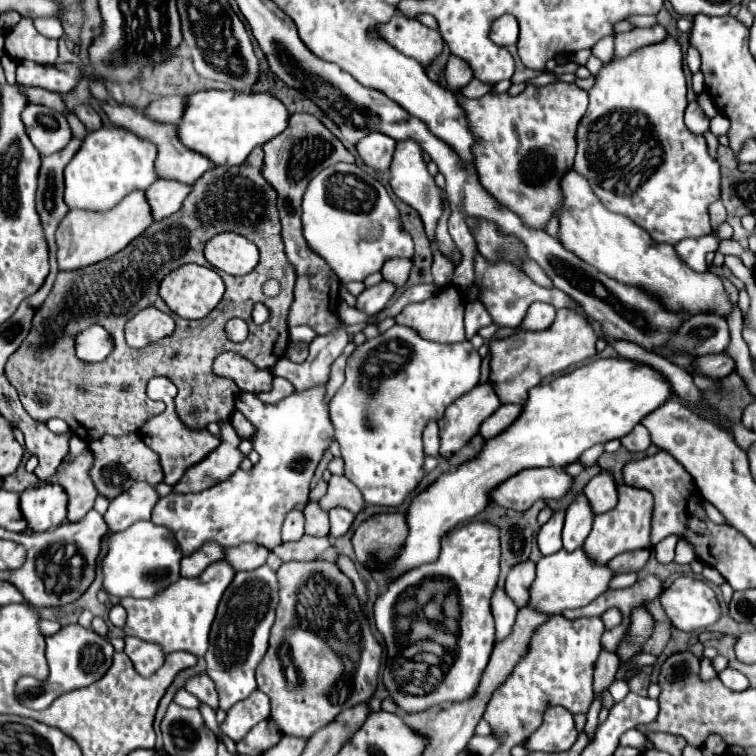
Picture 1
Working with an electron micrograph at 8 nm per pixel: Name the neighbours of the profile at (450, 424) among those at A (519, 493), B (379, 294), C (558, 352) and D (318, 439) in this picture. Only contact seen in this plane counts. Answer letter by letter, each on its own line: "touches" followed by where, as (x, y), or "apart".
A: apart
B: apart
C: touches (494, 392)
D: apart

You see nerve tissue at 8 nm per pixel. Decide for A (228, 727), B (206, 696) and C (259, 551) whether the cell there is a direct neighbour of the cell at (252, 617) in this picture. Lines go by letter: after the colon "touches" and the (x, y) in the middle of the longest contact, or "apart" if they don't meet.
A: touches (242, 699)
B: touches (215, 688)
C: touches (252, 569)

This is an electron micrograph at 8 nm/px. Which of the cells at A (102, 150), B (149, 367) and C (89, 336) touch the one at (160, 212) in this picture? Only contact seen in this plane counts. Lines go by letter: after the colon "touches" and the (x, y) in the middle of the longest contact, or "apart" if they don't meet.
A: touches (151, 184)
B: touches (177, 210)
C: apart

